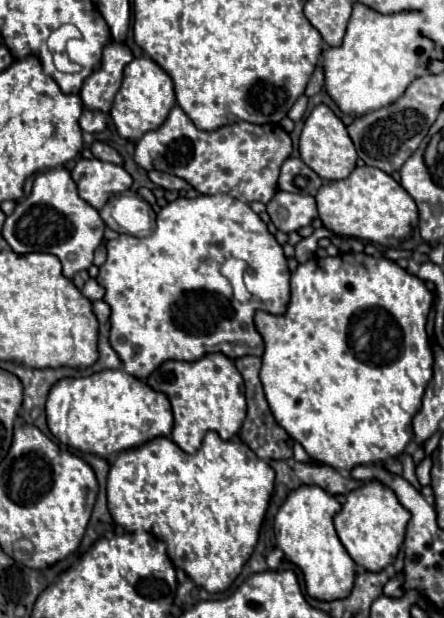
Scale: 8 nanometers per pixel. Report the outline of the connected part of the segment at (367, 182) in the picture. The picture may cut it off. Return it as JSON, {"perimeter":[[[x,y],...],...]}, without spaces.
{"perimeter":[[[359,166],[347,178],[325,182],[319,190],[317,208],[323,226],[337,236],[363,238],[377,244],[387,244],[389,238],[405,238],[417,228],[417,206],[405,188],[379,168]]]}

